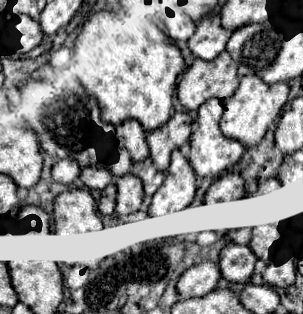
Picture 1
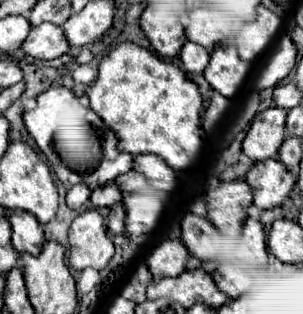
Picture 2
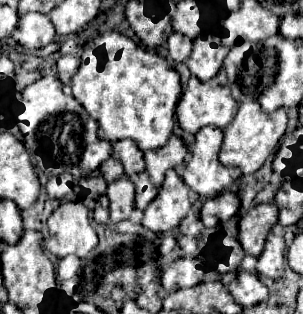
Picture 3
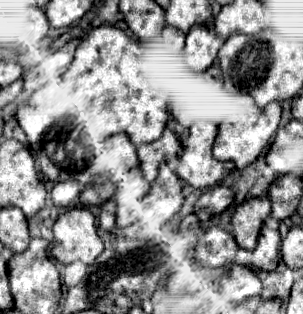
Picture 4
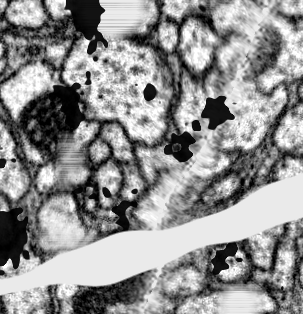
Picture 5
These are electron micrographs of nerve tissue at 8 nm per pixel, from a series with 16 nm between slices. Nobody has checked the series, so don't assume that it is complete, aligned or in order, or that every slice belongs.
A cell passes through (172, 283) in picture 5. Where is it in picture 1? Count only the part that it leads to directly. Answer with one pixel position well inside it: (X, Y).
(200, 280)

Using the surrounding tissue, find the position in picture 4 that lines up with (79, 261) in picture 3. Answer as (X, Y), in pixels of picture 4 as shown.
(85, 268)

